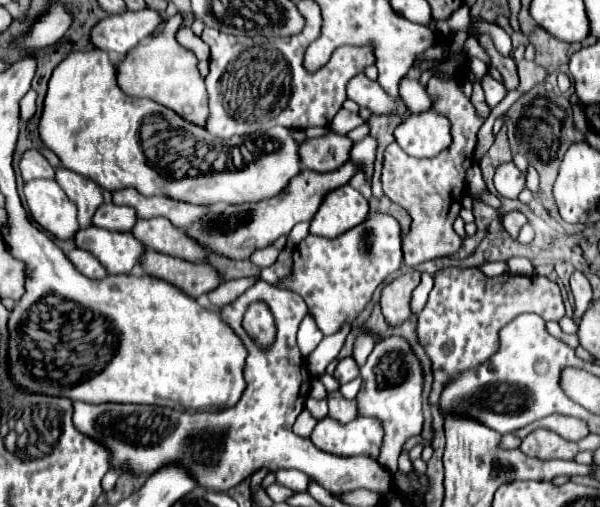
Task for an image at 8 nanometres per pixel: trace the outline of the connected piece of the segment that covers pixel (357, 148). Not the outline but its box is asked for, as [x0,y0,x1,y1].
[350,136,378,178]

